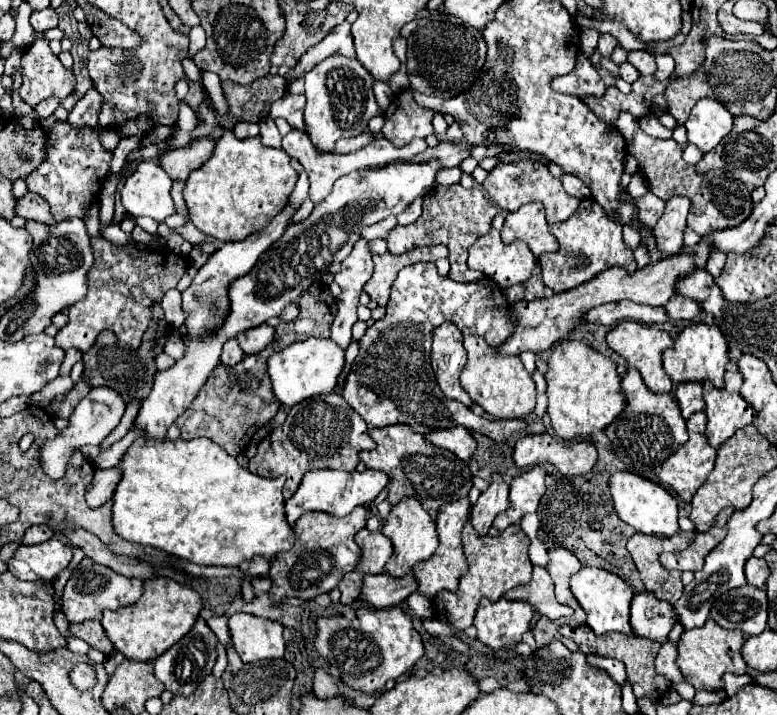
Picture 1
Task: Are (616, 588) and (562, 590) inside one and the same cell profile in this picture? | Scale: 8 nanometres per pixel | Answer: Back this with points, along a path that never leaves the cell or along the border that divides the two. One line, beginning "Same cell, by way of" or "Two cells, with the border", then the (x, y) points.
Two cells, with the border (582, 566), (578, 572), (571, 576), (570, 589), (573, 596), (577, 599), (579, 606), (585, 611), (586, 624)

